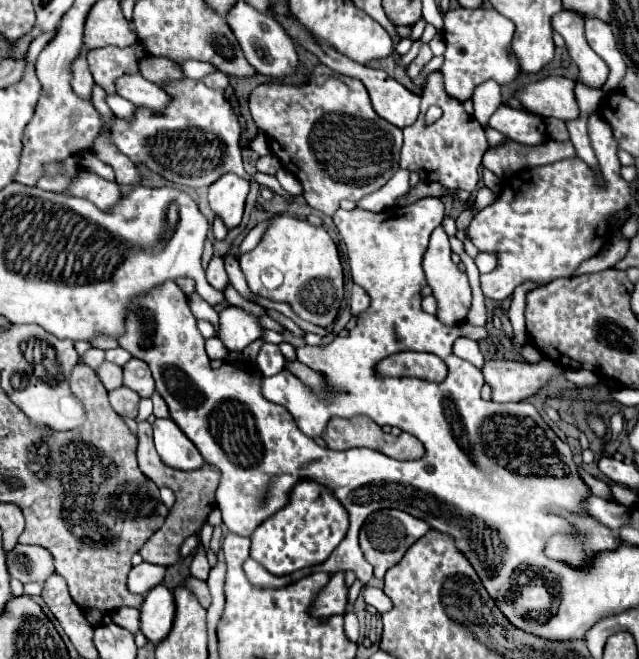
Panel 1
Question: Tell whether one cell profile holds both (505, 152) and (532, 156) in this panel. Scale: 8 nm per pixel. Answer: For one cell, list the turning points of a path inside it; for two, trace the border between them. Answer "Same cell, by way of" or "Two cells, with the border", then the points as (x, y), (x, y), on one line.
Same cell, by way of (518, 148)

